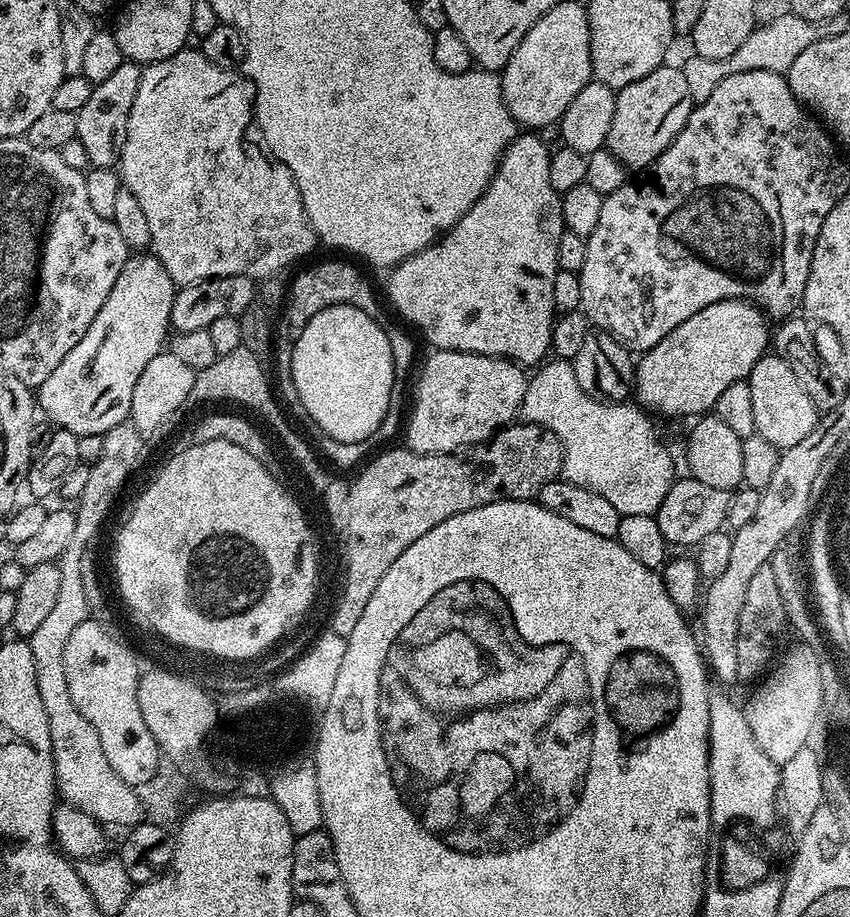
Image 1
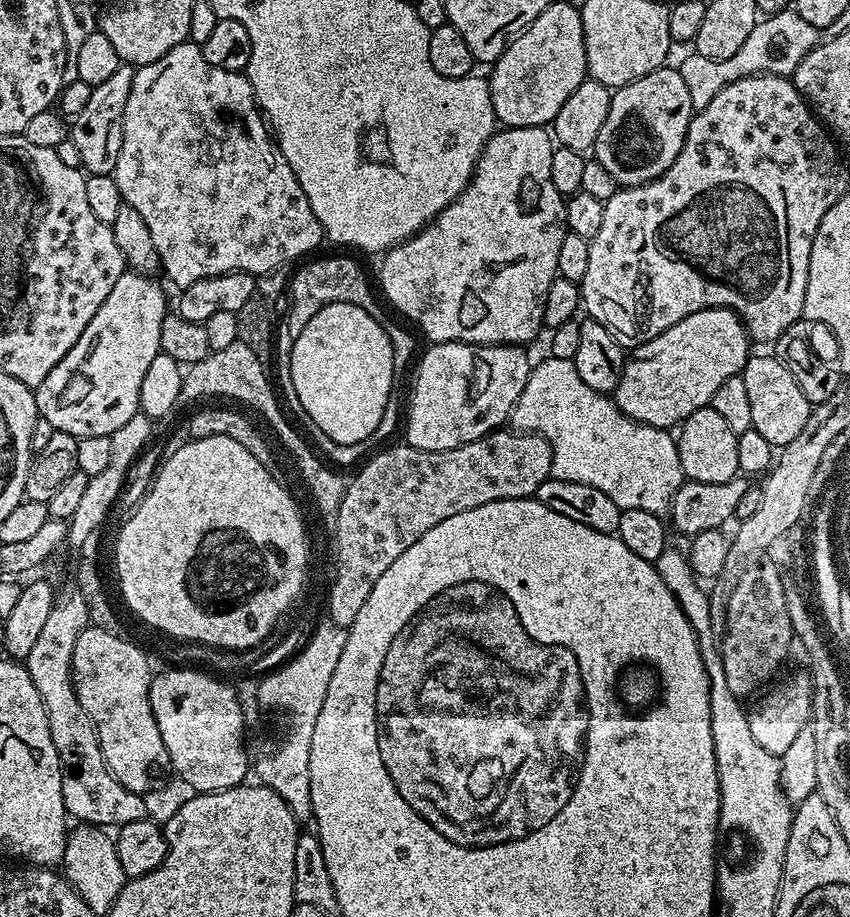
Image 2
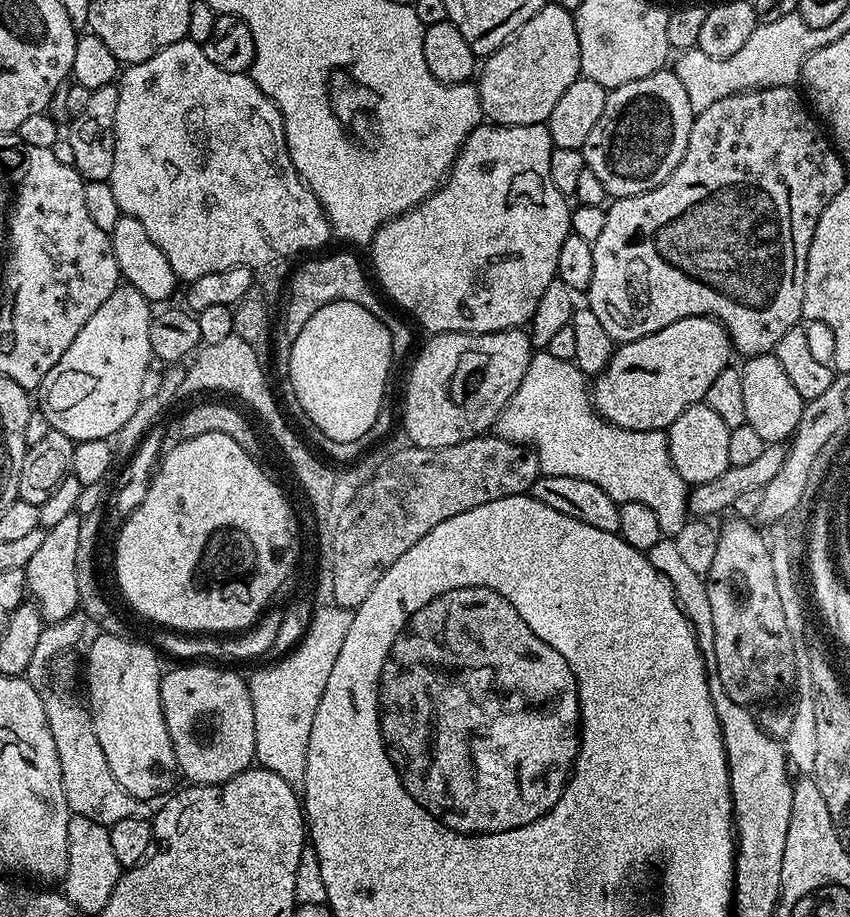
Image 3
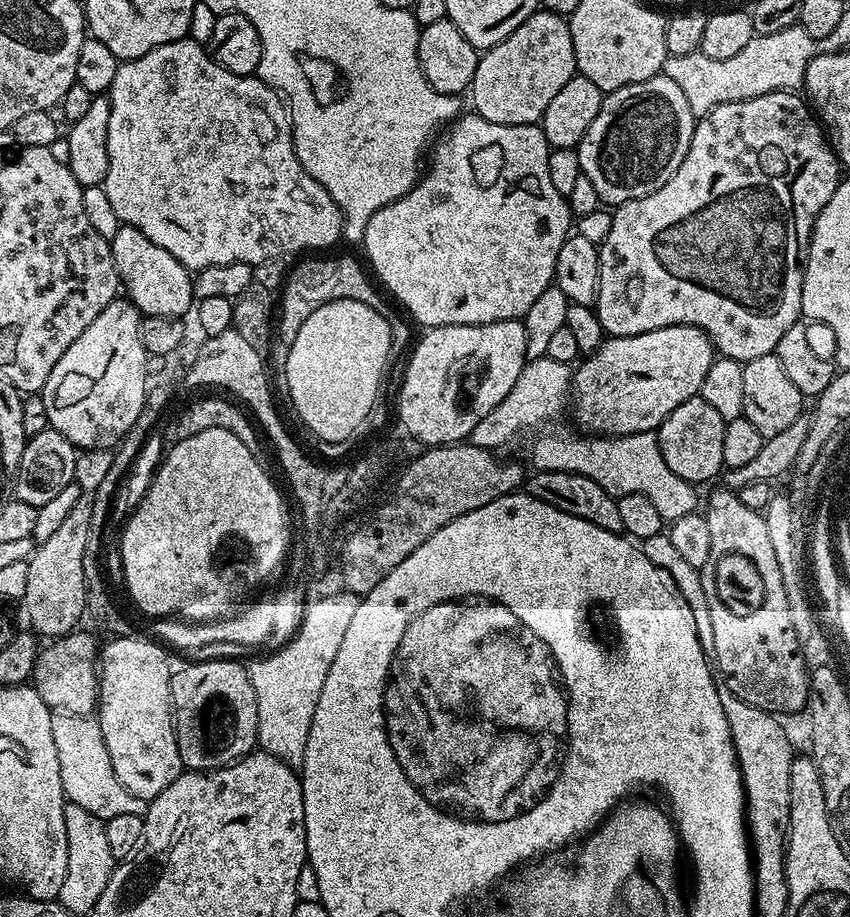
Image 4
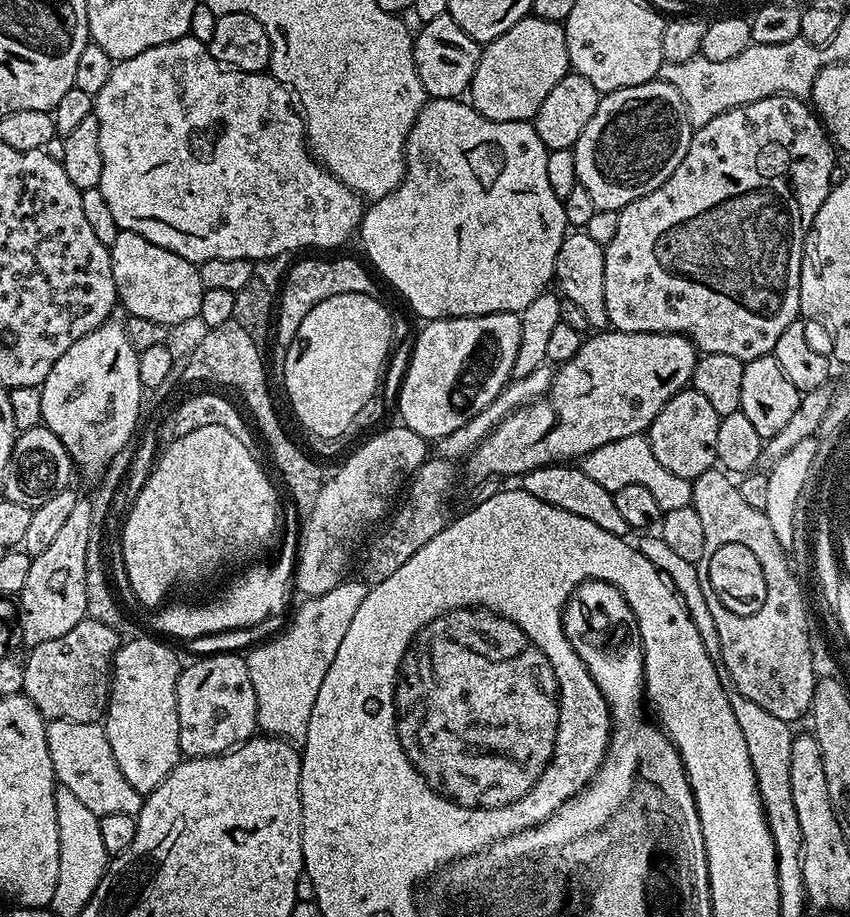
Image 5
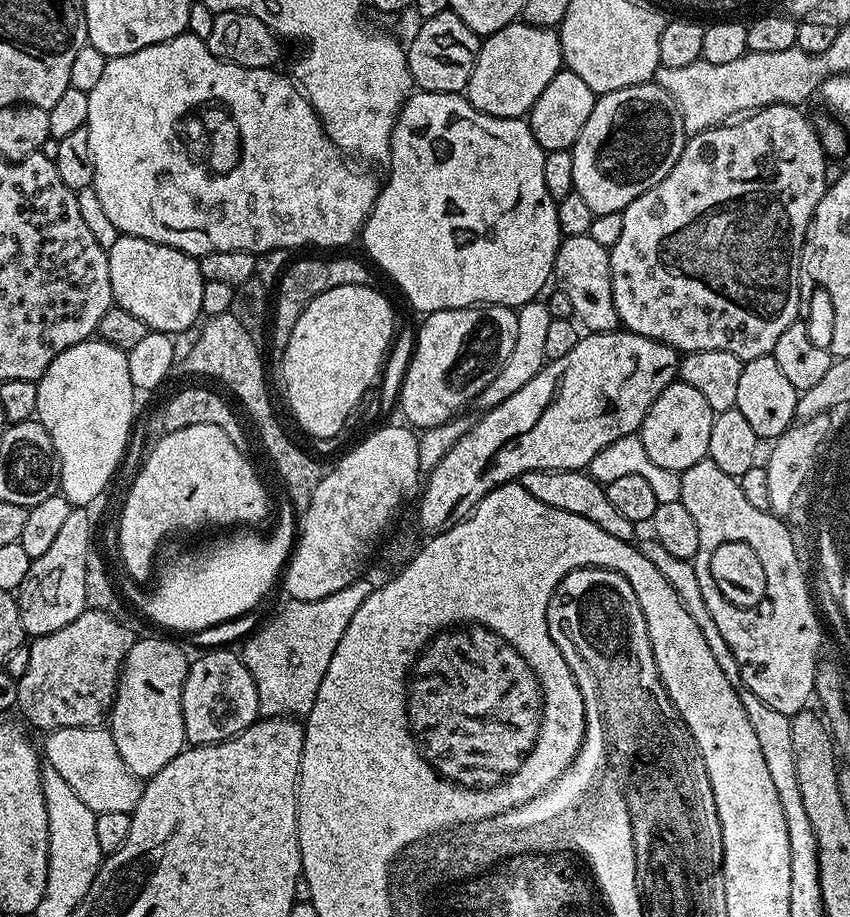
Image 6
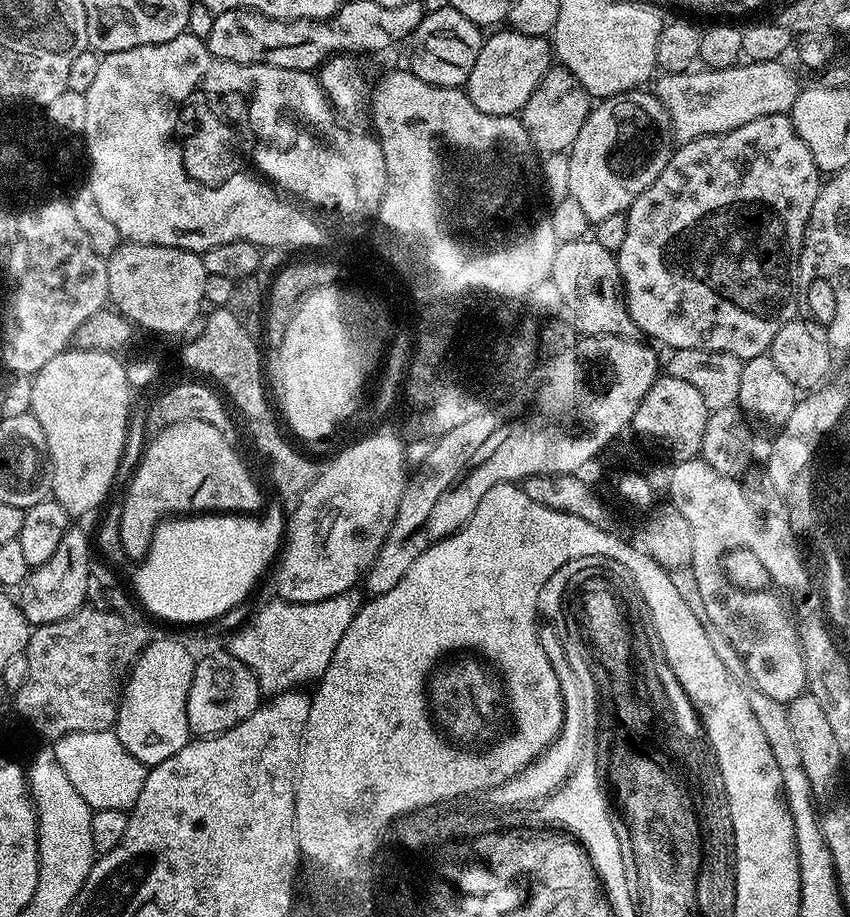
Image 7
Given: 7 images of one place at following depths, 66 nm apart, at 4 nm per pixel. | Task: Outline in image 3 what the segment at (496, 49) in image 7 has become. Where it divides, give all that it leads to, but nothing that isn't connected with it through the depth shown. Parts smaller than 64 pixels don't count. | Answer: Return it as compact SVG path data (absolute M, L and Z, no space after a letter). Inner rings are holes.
M549 2L483 61L478 72L481 113L491 123L505 126L545 123L558 98L566 94L570 82L581 76L575 15L569 9Z

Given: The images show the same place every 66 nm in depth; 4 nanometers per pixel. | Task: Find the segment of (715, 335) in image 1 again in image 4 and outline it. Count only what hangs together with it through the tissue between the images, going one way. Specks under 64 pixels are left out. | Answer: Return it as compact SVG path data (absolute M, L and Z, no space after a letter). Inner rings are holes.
M666 326L646 334L608 336L598 350L587 353L575 365L570 392L576 395L576 420L584 424L583 431L588 434L614 437L655 432L670 410L675 410L677 406L682 406L682 402L700 394L702 378L706 378L706 370L710 370L713 359L712 342L700 328Z

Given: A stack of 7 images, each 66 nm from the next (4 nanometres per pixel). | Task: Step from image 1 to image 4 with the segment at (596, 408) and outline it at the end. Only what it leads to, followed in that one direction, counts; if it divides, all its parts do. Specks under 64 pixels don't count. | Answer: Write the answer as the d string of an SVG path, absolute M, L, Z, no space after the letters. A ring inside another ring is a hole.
M539 356L536 360L525 363L522 374L518 374L518 382L514 382L514 390L474 426L470 435L470 443L479 448L500 450L503 444L511 442L515 436L523 432L544 432L560 416L560 403L564 400L564 392L569 391L573 369L562 362L554 362L549 356ZM544 432L532 444L532 468L538 472L569 472L570 474L582 474L586 478L590 478L594 482L598 482L598 486L602 486L602 490L606 490L606 494L617 498L626 494L642 494L648 496L650 502L654 502L658 514L662 514L662 518L666 522L671 522L682 518L682 514L690 514L697 511L696 492L697 489L690 482L686 482L682 478L678 478L678 474L674 474L674 470L670 470L670 466L666 466L666 458L662 458L662 450L656 441L655 432L639 432L638 434L630 434L629 436L602 436L599 434L579 434L580 436L567 436L564 432Z

